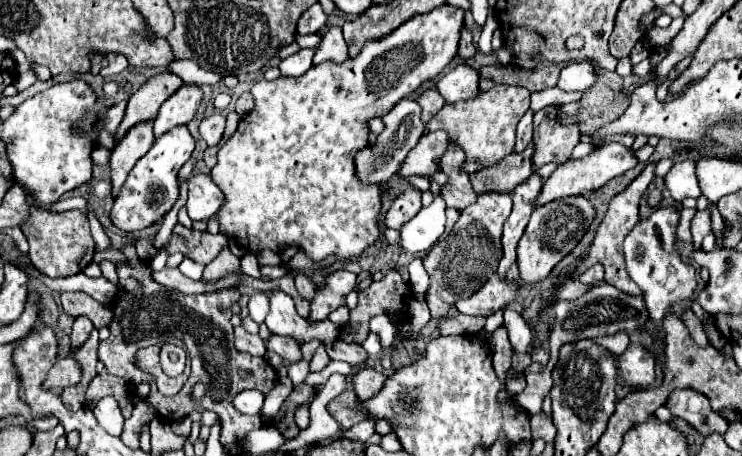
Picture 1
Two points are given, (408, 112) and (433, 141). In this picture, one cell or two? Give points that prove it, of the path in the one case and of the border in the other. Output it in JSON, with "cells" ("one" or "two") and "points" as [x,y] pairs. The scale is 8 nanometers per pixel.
{"cells":"two","points":[[399,174],[401,165],[404,163],[408,152],[418,144],[426,130]]}

